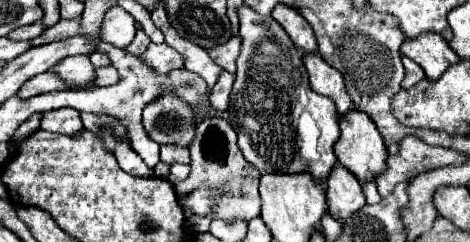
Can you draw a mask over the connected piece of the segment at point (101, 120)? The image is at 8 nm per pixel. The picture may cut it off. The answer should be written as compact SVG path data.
M81 113L81 121L83 121L83 127L91 133L95 133L101 141L103 141L103 147L107 151L115 151L115 145L117 143L129 143L129 133L127 133L127 127L111 117L111 115L105 115L105 113Z

